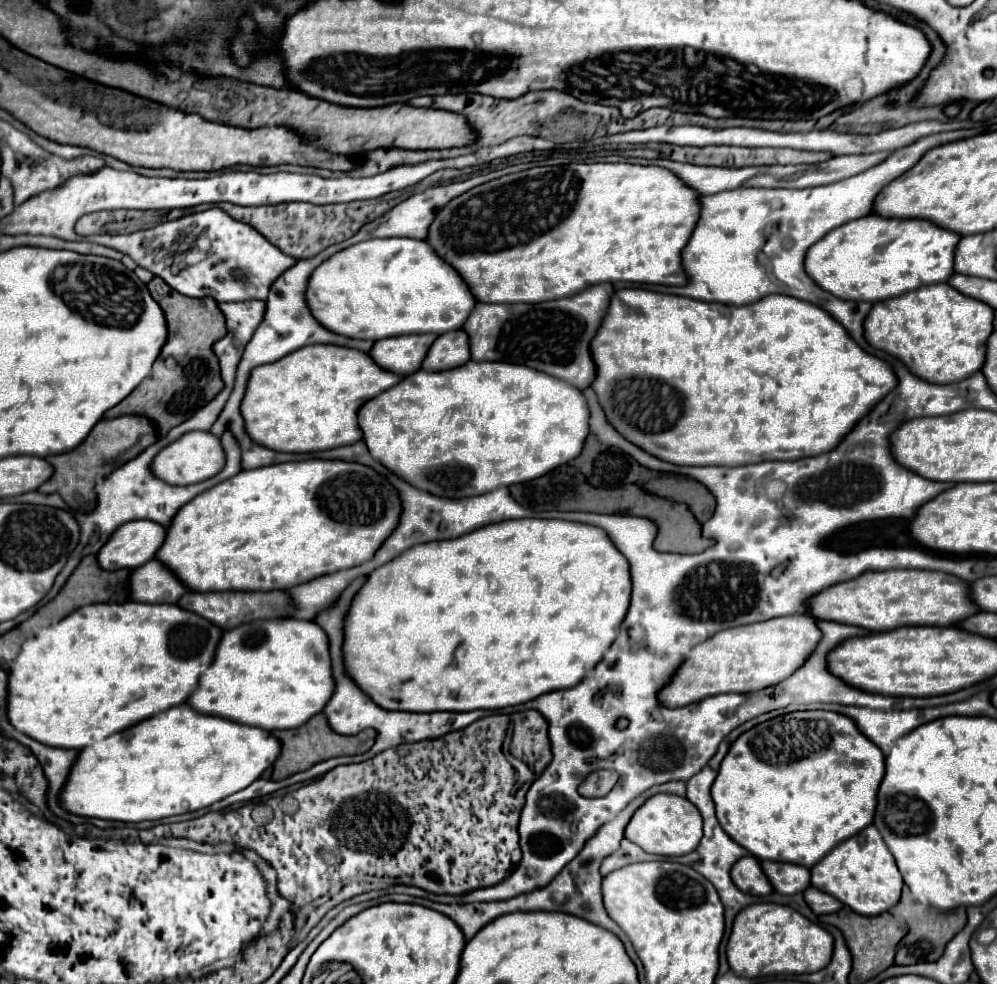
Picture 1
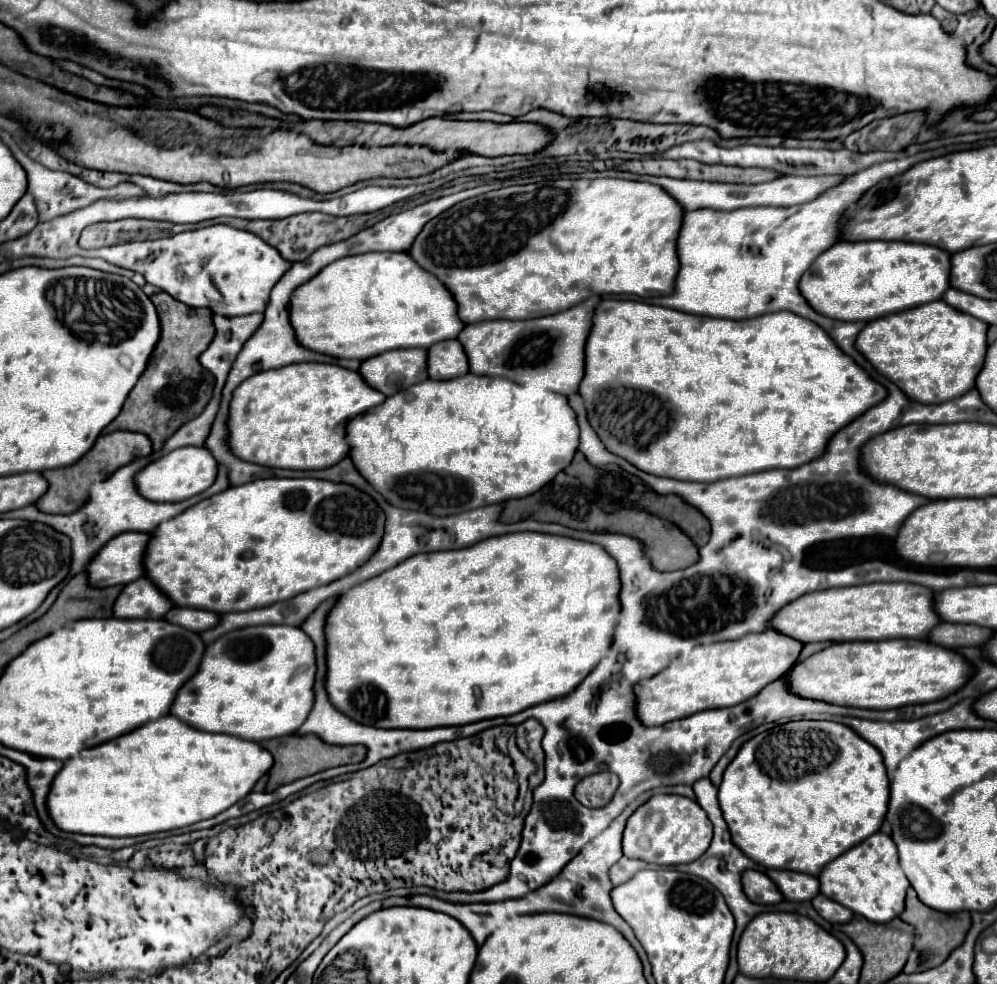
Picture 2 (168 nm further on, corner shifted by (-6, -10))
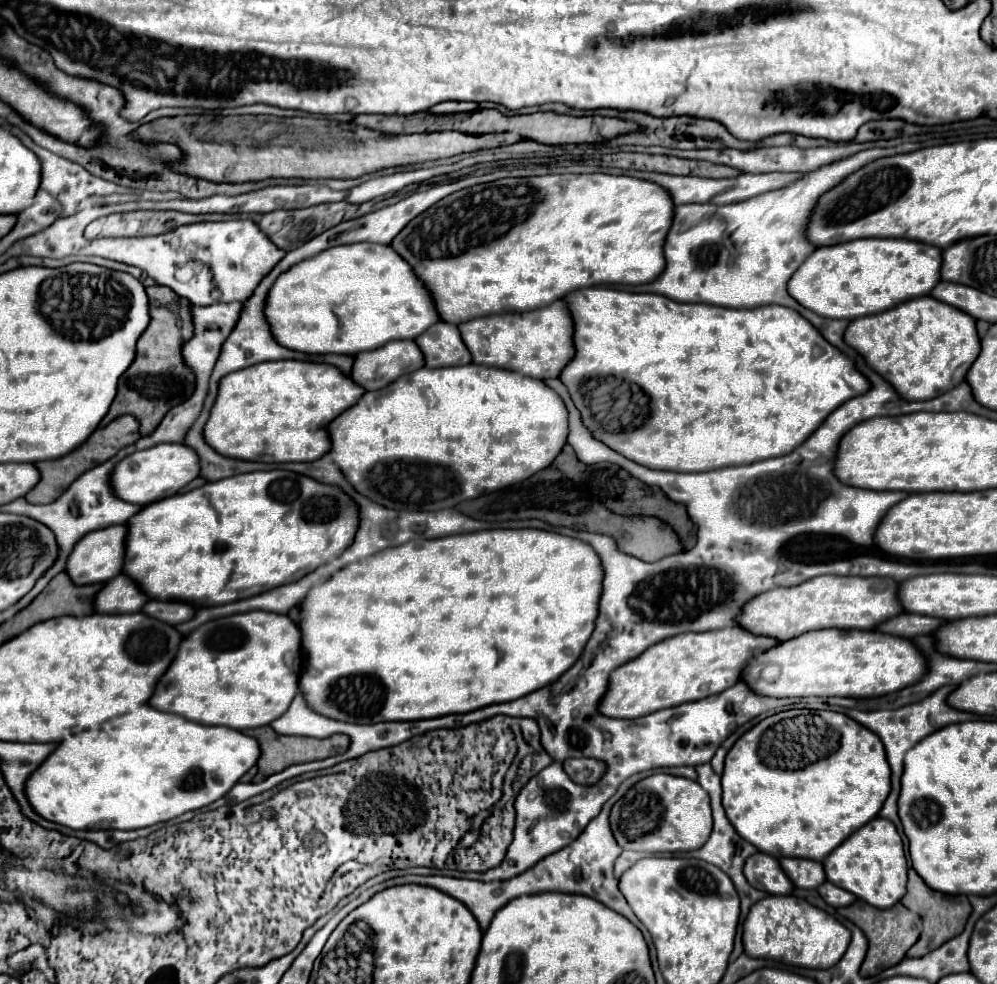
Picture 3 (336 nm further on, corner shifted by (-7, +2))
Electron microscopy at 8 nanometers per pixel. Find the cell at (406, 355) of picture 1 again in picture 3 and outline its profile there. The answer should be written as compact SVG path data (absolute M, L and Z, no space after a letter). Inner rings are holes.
M389 341L379 349L355 355L351 377L367 391L377 391L421 367L425 367L425 359L415 341Z

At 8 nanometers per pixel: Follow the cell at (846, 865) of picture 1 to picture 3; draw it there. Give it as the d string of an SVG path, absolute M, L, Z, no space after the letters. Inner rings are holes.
M875 817L849 839L845 839L825 861L827 881L857 895L865 903L899 903L907 885L907 857L905 845L897 827L889 819Z

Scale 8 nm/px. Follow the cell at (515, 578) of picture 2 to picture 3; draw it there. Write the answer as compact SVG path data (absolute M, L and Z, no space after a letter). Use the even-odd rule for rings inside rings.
M489 529L489 531L475 531L475 533L465 533L465 535L449 535L449 537L441 537L441 539L417 539L417 541L409 541L405 545L399 545L397 549L387 549L385 553L377 553L373 557L367 557L365 561L357 561L353 565L347 565L345 569L333 573L333 577L329 577L329 581L317 585L317 589L309 591L307 597L301 603L301 621L299 621L299 629L303 631L303 651L307 655L305 659L305 673L301 675L299 687L305 693L305 699L309 701L309 707L325 717L337 719L337 721L349 721L349 723L379 723L379 721L415 721L415 719L433 719L433 717L443 717L443 715L455 715L455 713L469 713L493 703L507 703L507 701L515 701L519 697L525 697L545 685L555 683L571 665L577 663L577 659L581 657L581 651L585 649L593 629L595 629L595 619L599 615L599 597L601 597L601 585L603 585L603 567L601 567L601 559L597 555L595 549L591 549L589 543L581 541L581 539L573 539L567 535L559 535L553 531L543 531L543 529Z

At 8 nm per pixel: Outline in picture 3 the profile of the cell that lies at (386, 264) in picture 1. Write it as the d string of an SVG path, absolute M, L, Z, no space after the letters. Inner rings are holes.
M353 243L331 247L305 263L293 265L293 269L285 271L275 281L267 297L265 315L277 343L283 347L303 353L357 355L361 351L377 349L391 339L417 339L441 319L429 289L425 289L423 281L415 275L413 267L401 259L391 245Z

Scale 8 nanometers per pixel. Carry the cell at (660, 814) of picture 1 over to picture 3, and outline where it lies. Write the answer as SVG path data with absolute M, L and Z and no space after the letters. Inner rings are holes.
M655 773L633 785L611 809L611 829L621 849L645 853L677 853L701 847L711 833L709 795L697 781Z

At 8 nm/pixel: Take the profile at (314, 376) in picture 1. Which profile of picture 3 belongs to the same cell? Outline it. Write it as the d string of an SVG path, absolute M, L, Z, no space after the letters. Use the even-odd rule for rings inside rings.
M295 359L265 361L221 379L217 401L205 425L205 441L221 455L285 463L315 461L331 451L329 423L353 407L365 389L333 365Z

